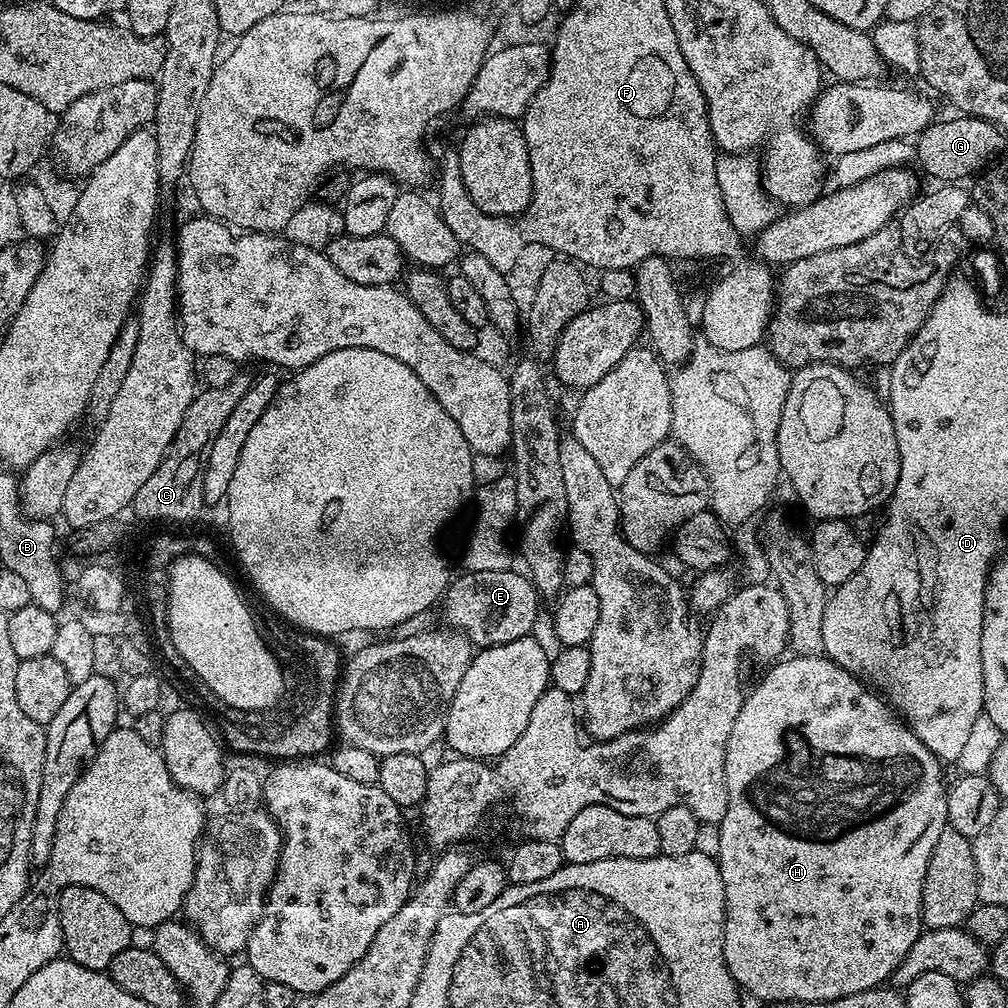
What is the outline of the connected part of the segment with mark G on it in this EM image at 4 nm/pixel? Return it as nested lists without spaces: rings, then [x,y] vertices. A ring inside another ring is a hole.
[[[953,116],[950,120],[939,119],[933,121],[918,135],[914,144],[914,156],[917,165],[920,164],[923,170],[930,176],[936,178],[938,182],[955,183],[962,182],[963,179],[973,177],[983,171],[1004,149],[1005,133],[997,130],[996,127],[984,119],[976,116]]]

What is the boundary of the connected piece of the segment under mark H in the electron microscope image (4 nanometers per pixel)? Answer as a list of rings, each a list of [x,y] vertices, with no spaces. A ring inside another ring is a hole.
[[[792,654],[769,668],[772,669],[757,682],[756,689],[745,695],[742,710],[738,710],[738,718],[734,718],[730,738],[726,742],[728,805],[719,824],[718,838],[718,863],[724,887],[724,957],[737,985],[769,1005],[783,1006],[791,1000],[837,1000],[881,987],[896,971],[902,958],[906,958],[906,950],[914,946],[921,934],[922,882],[926,882],[926,866],[930,866],[930,854],[934,854],[938,834],[948,827],[946,780],[944,784],[944,776],[940,773],[941,761],[933,752],[926,750],[922,742],[918,742],[916,735],[893,711],[888,701],[827,656]]]

